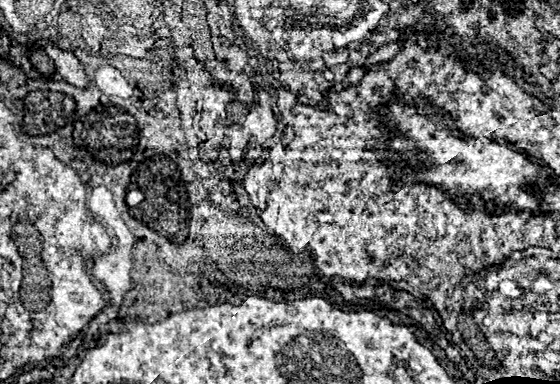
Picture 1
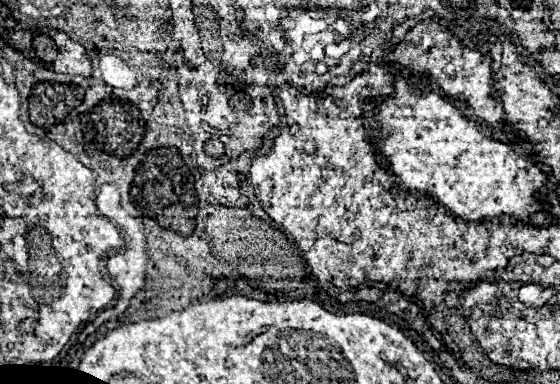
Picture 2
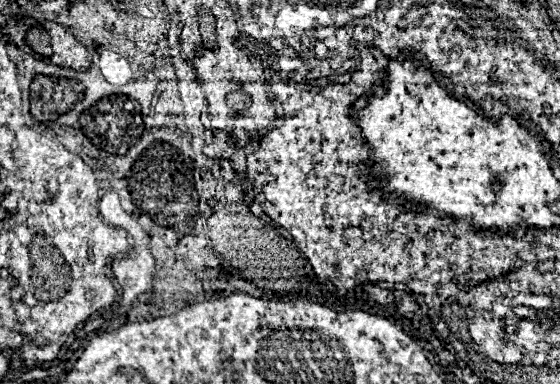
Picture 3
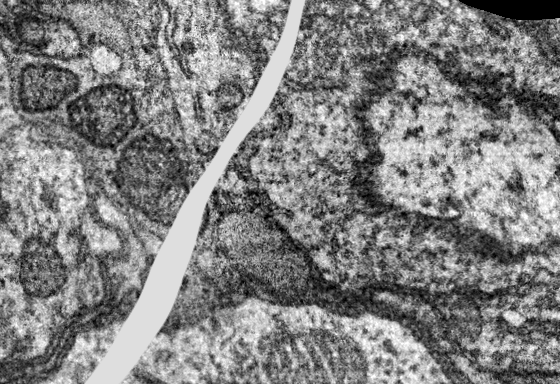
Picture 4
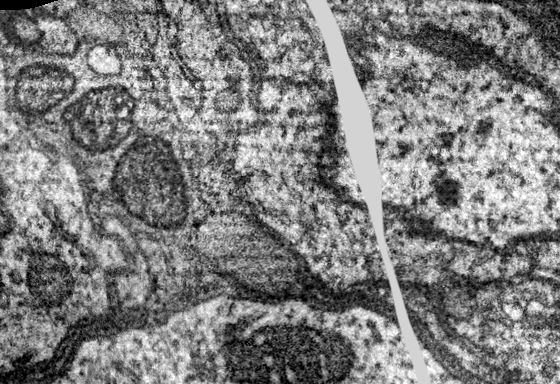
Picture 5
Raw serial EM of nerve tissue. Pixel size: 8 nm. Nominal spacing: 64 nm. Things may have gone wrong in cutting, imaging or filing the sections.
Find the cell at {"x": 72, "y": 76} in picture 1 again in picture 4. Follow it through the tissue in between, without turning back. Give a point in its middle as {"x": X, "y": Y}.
{"x": 61, "y": 41}

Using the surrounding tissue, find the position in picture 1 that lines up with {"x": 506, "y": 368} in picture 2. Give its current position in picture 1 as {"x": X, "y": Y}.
{"x": 513, "y": 363}

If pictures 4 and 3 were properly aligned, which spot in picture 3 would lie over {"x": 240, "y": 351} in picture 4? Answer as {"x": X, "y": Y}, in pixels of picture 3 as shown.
{"x": 222, "y": 342}

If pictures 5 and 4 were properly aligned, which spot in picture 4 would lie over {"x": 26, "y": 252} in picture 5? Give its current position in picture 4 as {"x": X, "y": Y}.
{"x": 25, "y": 244}

